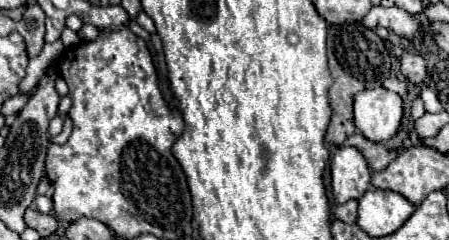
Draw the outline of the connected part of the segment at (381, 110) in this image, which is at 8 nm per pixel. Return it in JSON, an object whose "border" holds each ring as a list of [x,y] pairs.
{"border":[[[383,86],[363,90],[355,96],[355,126],[373,142],[391,140],[403,120],[403,100]]]}

